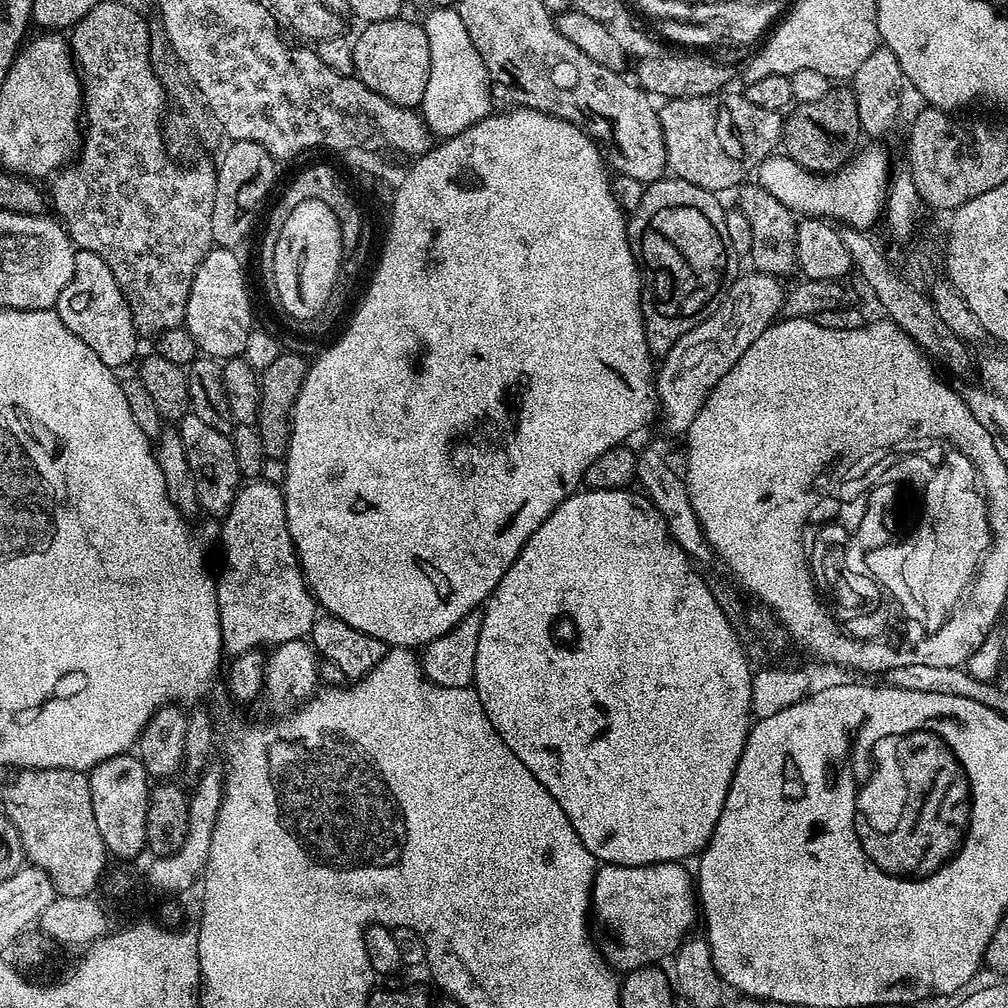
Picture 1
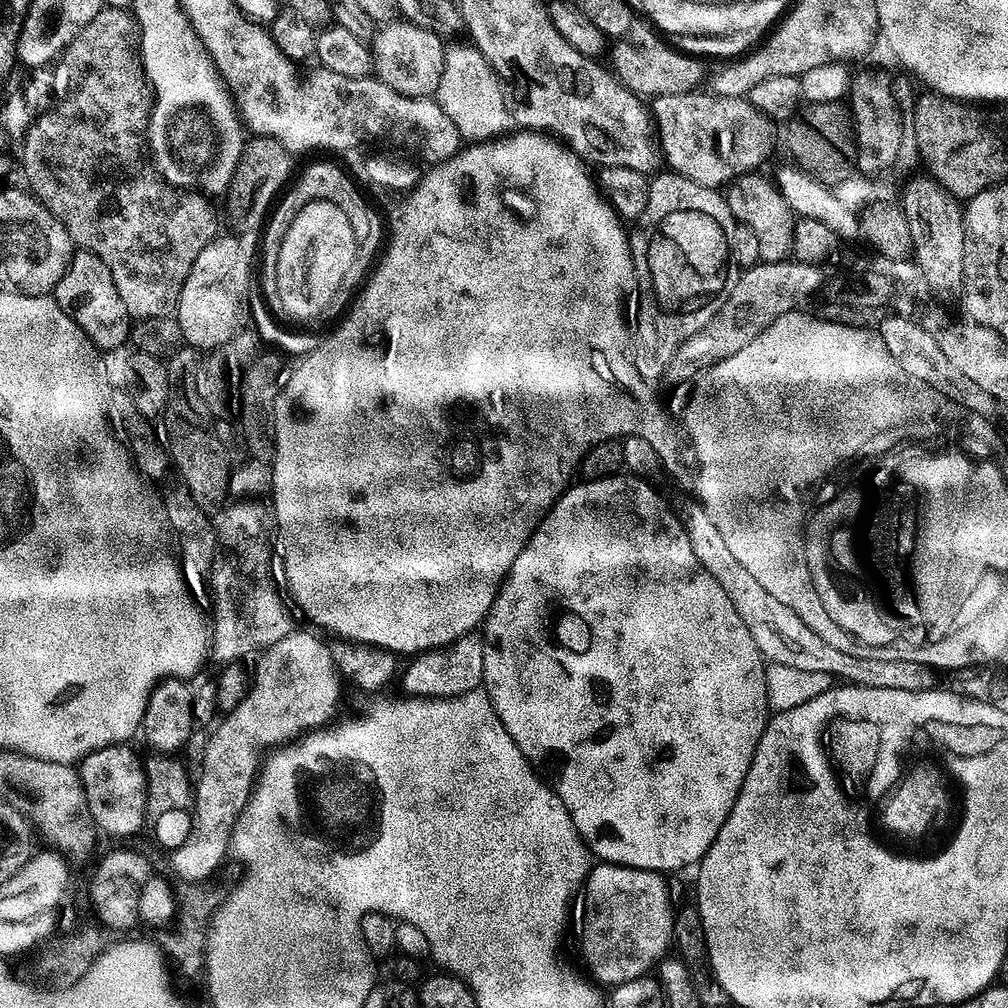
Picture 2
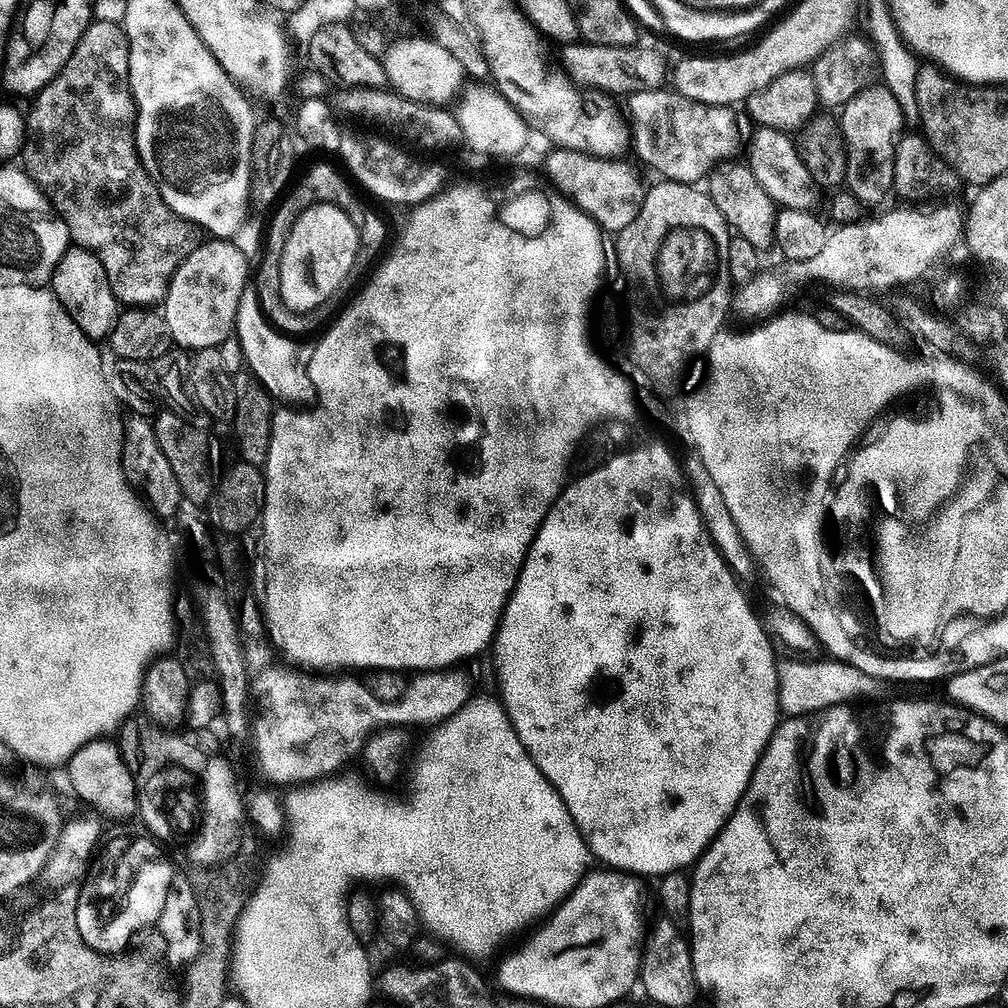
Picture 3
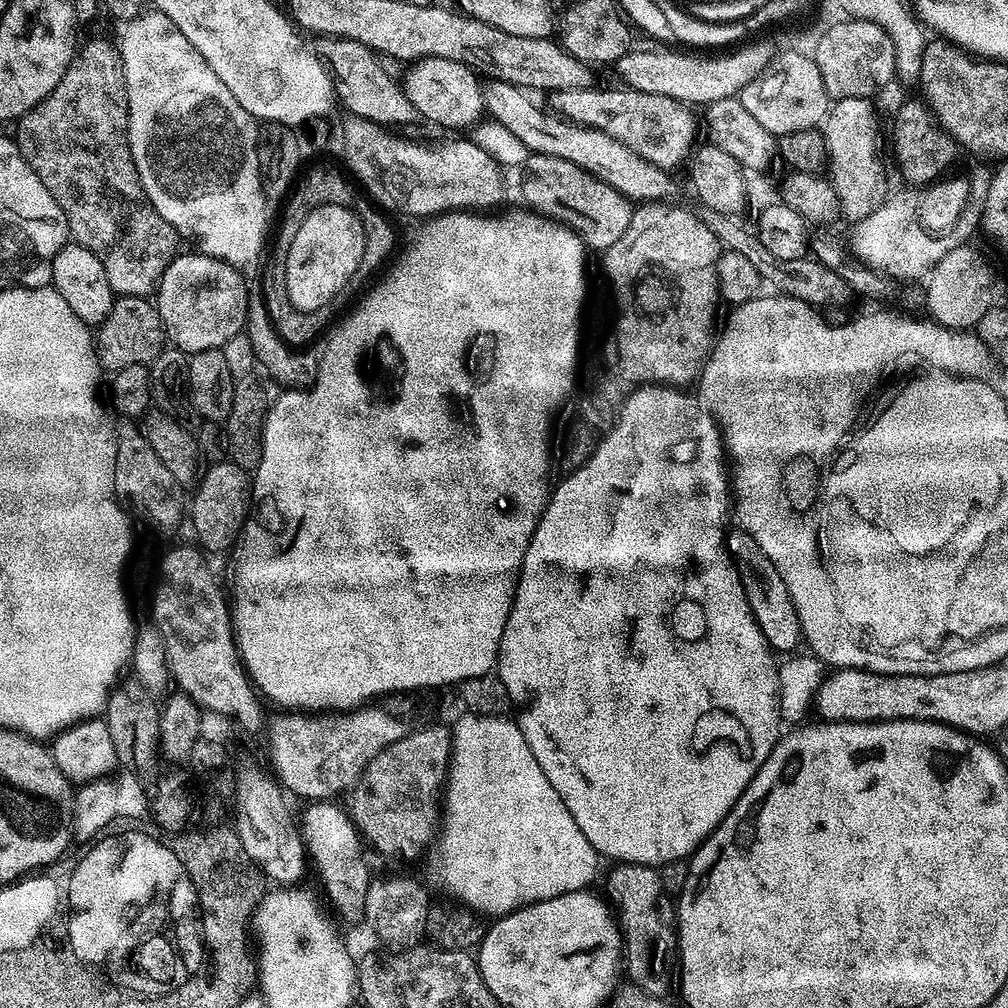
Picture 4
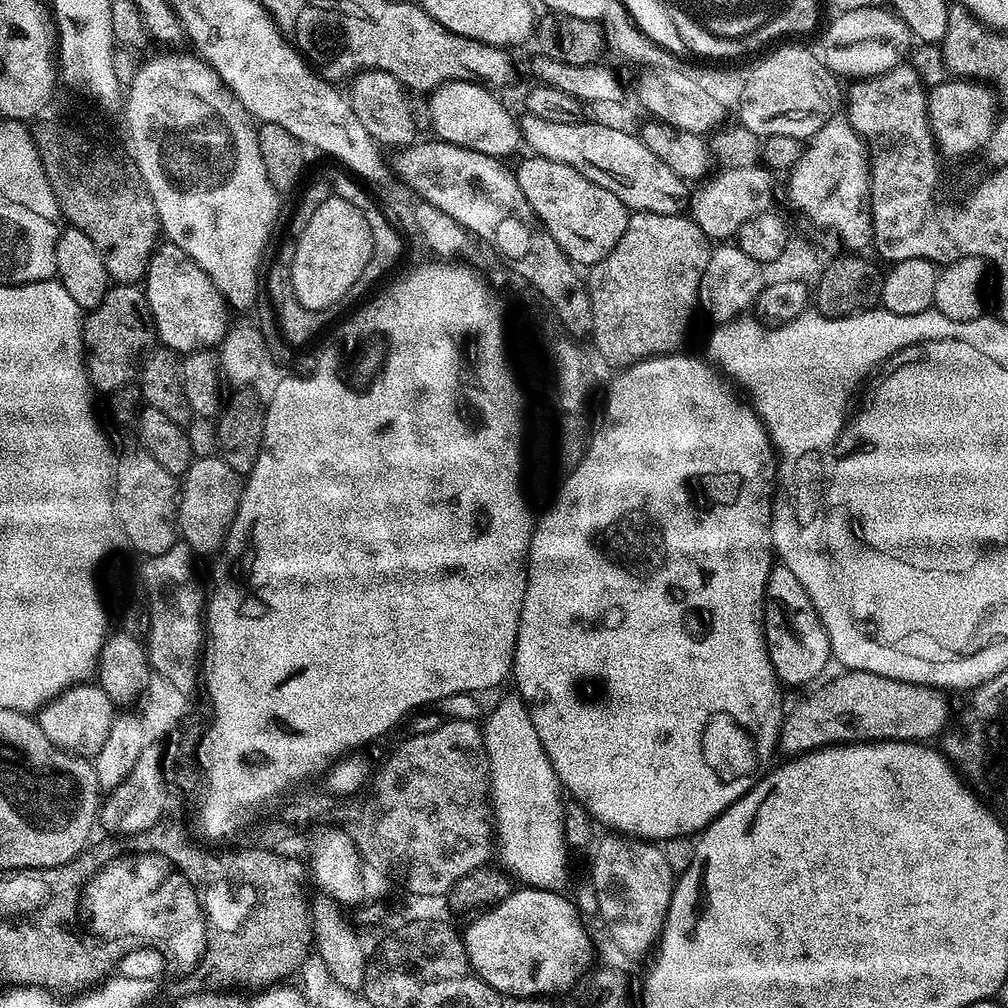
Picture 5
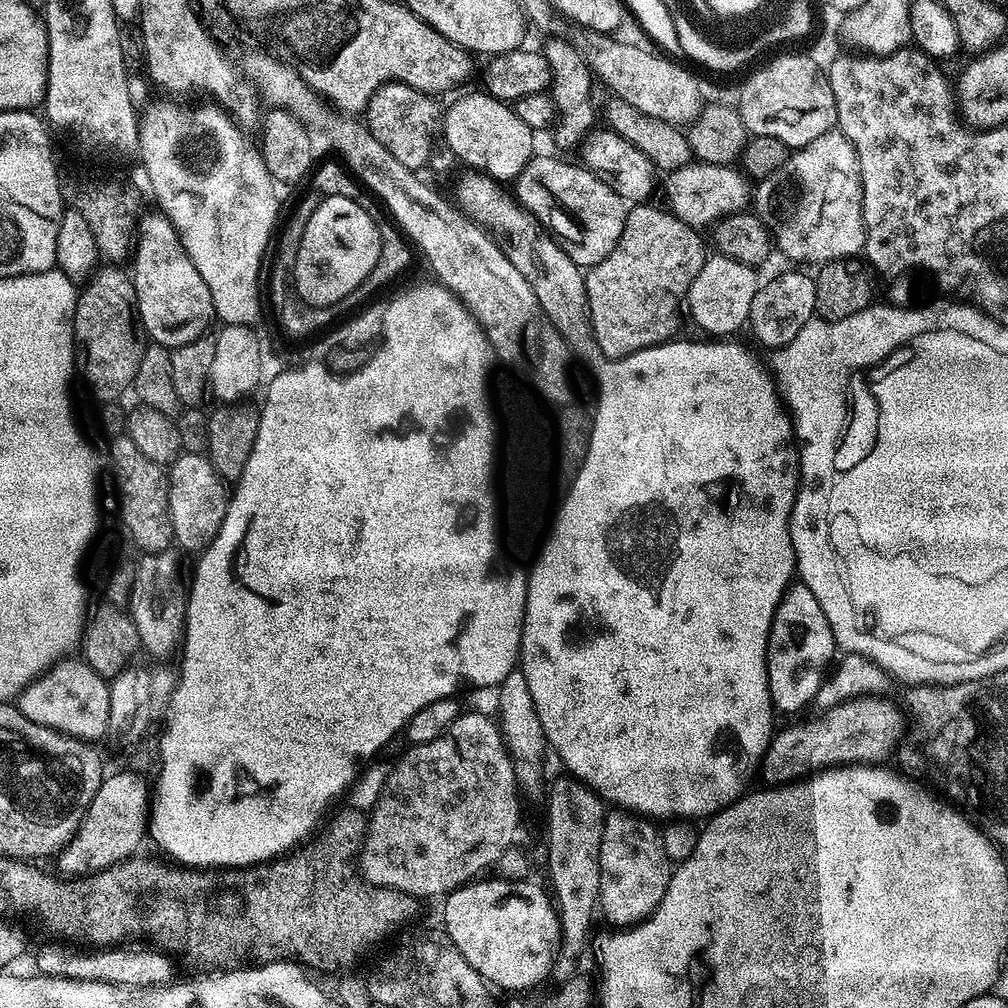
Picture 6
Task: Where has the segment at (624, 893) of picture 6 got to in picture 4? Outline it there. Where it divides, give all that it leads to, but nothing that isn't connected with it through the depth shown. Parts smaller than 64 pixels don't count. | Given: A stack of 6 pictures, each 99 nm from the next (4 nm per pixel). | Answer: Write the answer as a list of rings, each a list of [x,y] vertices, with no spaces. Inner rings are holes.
[[[616,862],[611,867],[608,877],[604,880],[605,893],[603,892],[603,895],[606,897],[607,903],[614,909],[614,919],[620,926],[622,964],[626,969],[627,979],[642,990],[646,990],[651,996],[667,997],[669,995],[668,979],[671,976],[673,979],[674,976],[674,953],[678,948],[676,933],[673,928],[676,923],[673,897],[664,887],[659,871],[653,865]]]

